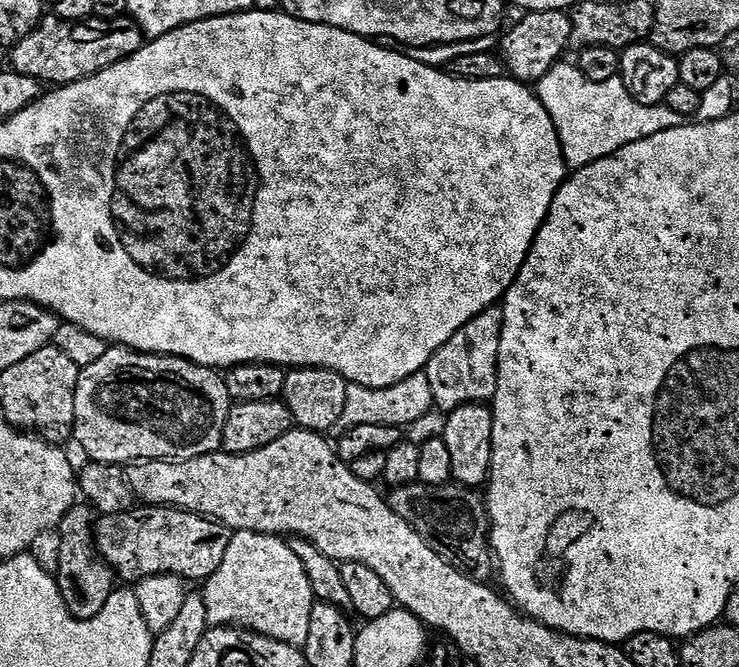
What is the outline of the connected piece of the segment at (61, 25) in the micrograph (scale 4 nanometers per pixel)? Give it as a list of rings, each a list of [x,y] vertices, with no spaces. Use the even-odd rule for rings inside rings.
[[[45,18],[33,32],[22,38],[22,42],[11,45],[10,68],[13,72],[29,76],[48,86],[73,84],[114,66],[119,60],[128,59],[144,47],[145,43],[145,32],[131,18],[113,21],[93,18],[79,24]]]

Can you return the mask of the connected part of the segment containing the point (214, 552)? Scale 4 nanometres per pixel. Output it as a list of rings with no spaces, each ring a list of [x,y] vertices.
[[[136,506],[130,512],[122,514],[114,514],[113,516],[100,516],[96,521],[94,529],[96,533],[96,551],[105,562],[110,565],[112,571],[116,573],[121,581],[129,580],[129,585],[135,586],[140,580],[144,580],[148,576],[179,576],[185,582],[203,582],[209,580],[214,574],[214,570],[218,570],[218,566],[222,566],[222,558],[226,558],[226,546],[230,546],[230,538],[232,532],[225,528],[218,520],[207,520],[206,517],[200,516],[196,512],[184,512],[181,508],[173,508],[171,506]]]

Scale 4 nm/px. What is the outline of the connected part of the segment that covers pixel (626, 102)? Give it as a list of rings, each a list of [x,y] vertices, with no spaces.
[[[568,63],[553,66],[536,83],[534,91],[542,106],[546,106],[554,130],[558,130],[564,163],[569,169],[585,168],[590,162],[598,162],[598,158],[622,150],[622,146],[630,146],[630,142],[685,124],[686,118],[674,114],[665,104],[642,106],[642,102],[634,102],[619,76],[610,78],[610,82],[590,82],[575,63]]]

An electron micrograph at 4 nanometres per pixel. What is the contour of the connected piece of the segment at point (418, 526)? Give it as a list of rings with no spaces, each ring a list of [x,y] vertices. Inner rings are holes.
[[[409,486],[407,488],[394,488],[387,493],[388,505],[411,526],[417,534],[424,539],[426,546],[434,550],[442,559],[459,568],[461,572],[471,573],[472,552],[479,548],[487,549],[490,544],[490,536],[487,531],[472,532],[476,524],[482,526],[488,524],[486,504],[479,495],[474,494],[473,489],[459,486],[445,486],[442,488],[430,488],[427,486]]]

